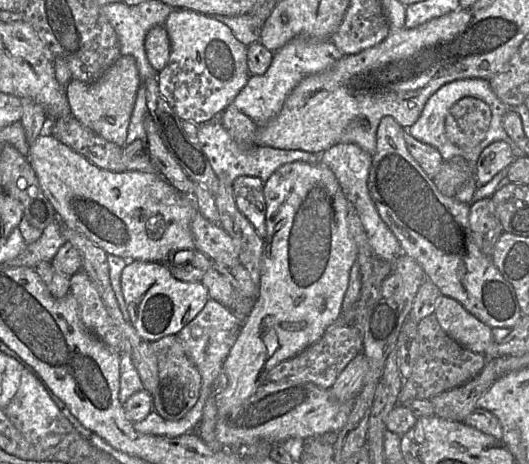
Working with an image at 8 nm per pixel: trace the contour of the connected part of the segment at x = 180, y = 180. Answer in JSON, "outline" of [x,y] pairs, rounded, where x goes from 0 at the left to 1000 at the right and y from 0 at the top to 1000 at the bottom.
{"outline":[[[280,244],[272,256],[276,325],[297,369],[336,412],[365,420],[367,392],[352,377],[310,313],[291,256]]]}

